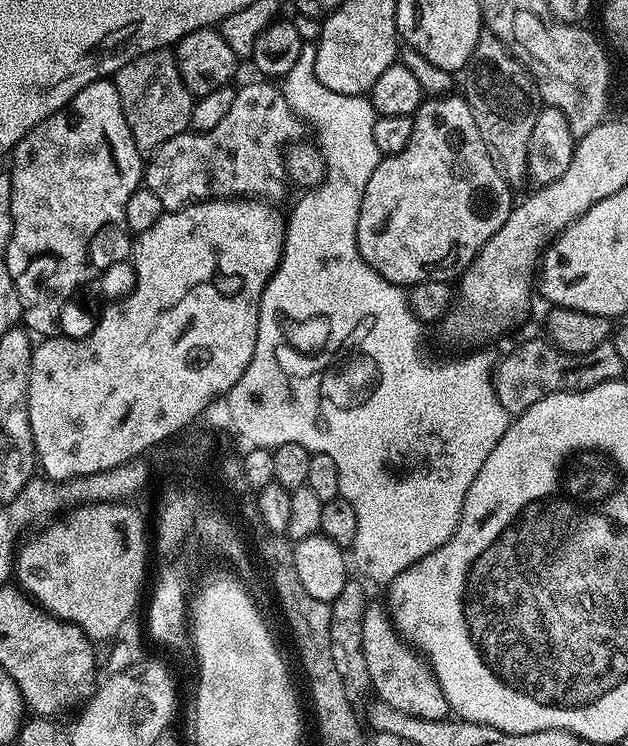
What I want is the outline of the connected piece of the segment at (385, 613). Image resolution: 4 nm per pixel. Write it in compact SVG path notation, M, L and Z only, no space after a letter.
M369 603L365 611L365 622L362 626L362 649L366 656L366 670L369 671L369 682L375 699L391 704L399 702L403 714L418 719L447 720L450 716L448 699L432 673L427 660L396 631L390 619L390 612L383 603Z

